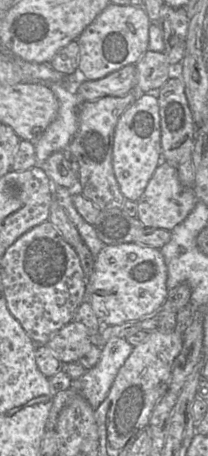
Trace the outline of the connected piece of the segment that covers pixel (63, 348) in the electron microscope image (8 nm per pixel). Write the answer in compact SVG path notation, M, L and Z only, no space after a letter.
M71 321L58 330L45 345L62 363L70 363L77 362L93 343L100 347L105 344L98 337L92 337L84 324Z

